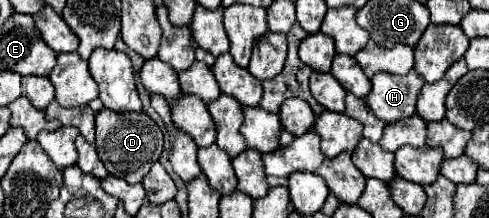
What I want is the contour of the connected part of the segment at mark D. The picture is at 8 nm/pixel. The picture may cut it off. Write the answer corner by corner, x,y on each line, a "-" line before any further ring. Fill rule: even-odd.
104,107
96,113
96,149
110,175
116,175
128,183
140,183
150,165
154,165
162,153
162,131
144,111
116,113

